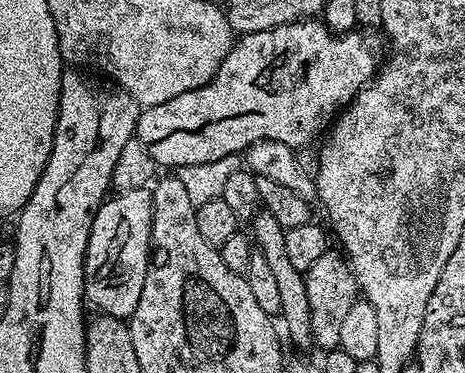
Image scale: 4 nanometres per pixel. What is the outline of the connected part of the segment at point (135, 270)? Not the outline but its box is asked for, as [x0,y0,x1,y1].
[88,186,155,318]

